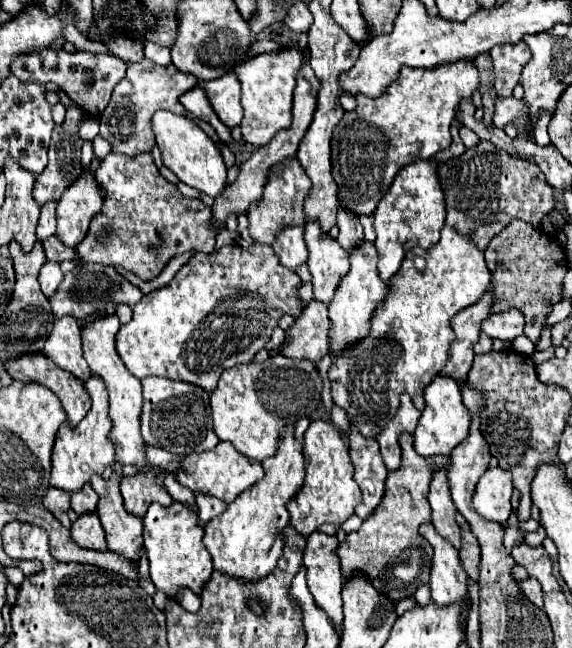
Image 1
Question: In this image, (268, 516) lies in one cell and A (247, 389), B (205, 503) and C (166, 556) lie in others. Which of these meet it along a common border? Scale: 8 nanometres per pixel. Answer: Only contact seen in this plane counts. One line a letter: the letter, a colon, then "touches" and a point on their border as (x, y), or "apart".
A: touches (278, 443)
B: touches (216, 515)
C: touches (206, 548)

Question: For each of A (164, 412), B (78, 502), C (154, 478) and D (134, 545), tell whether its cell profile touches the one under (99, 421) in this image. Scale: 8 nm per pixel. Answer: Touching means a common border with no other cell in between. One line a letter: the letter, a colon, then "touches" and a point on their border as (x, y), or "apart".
A: apart
B: touches (81, 488)
C: apart
D: touches (93, 475)

